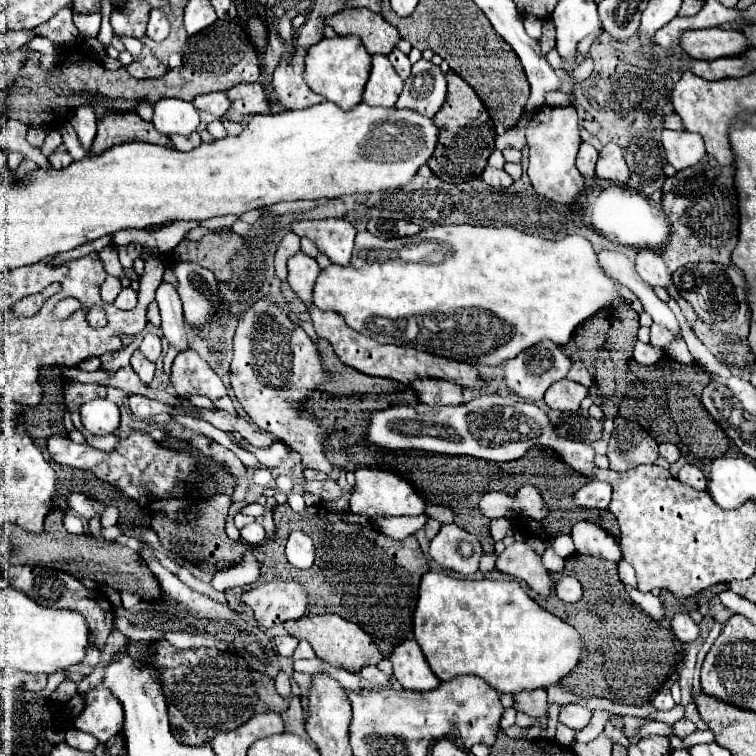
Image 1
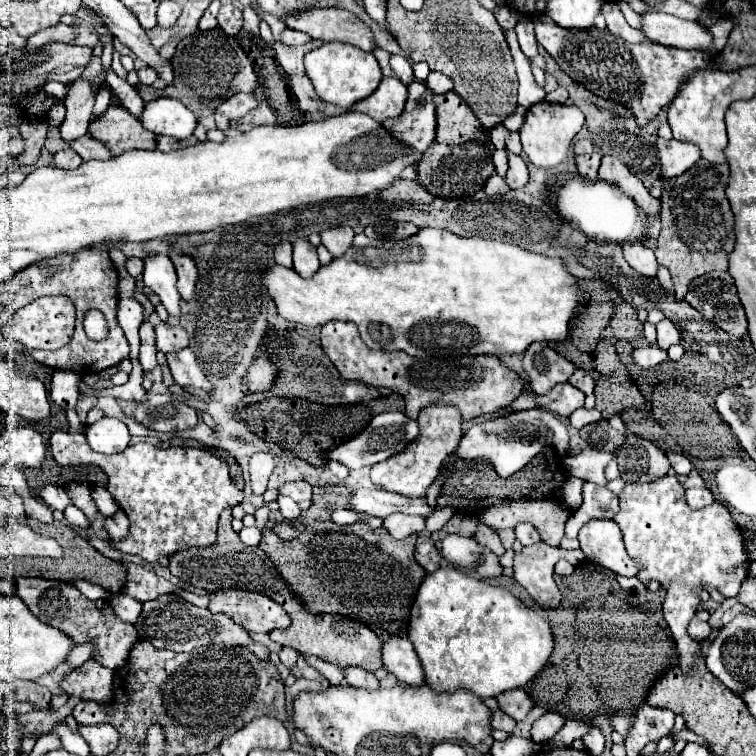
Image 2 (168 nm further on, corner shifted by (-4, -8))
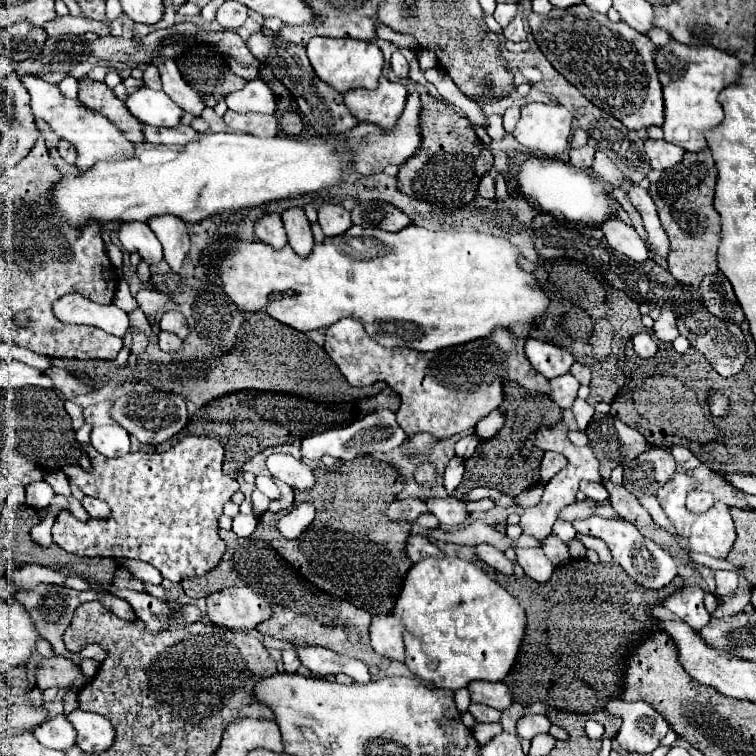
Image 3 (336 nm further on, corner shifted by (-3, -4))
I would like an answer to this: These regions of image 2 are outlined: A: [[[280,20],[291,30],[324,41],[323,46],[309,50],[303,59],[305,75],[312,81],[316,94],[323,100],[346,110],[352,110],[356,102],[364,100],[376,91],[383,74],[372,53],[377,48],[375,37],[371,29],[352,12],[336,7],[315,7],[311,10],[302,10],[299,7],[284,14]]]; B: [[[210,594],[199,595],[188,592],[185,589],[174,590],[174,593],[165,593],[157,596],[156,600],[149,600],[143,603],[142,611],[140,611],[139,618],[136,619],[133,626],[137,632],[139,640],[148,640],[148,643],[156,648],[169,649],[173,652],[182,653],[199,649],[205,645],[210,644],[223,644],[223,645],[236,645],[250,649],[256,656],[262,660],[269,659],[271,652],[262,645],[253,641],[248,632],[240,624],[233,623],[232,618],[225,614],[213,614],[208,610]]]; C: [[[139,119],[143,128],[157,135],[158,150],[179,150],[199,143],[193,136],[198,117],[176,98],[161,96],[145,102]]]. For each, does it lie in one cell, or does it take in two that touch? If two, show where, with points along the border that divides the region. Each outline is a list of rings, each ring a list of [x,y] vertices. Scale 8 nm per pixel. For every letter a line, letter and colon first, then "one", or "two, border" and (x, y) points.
A: two, border (324, 43), (326, 41), (341, 41), (366, 51), (371, 51)
B: two, border (174, 593), (176, 596), (194, 605), (207, 607)
C: two, border (157, 135), (164, 134), (178, 139), (192, 135)

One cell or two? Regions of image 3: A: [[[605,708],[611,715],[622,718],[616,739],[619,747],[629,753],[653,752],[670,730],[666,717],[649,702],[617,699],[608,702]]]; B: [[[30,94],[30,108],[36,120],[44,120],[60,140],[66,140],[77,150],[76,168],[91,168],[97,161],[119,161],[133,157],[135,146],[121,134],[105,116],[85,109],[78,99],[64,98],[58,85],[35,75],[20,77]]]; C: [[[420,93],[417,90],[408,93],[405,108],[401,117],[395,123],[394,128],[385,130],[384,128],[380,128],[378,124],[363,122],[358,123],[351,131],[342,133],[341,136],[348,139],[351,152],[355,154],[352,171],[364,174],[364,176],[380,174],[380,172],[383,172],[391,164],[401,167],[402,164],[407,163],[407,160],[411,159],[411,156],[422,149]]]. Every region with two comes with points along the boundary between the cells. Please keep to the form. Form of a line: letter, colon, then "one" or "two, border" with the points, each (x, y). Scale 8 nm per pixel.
A: one
B: one
C: one

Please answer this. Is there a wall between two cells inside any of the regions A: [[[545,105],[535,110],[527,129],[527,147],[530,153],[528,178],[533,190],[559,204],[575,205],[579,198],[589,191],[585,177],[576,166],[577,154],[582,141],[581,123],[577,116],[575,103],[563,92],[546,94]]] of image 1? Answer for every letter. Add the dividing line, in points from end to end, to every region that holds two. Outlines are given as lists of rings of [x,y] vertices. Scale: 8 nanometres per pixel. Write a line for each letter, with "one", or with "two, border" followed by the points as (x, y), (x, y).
A: two, border (545, 105), (560, 106), (574, 105)

